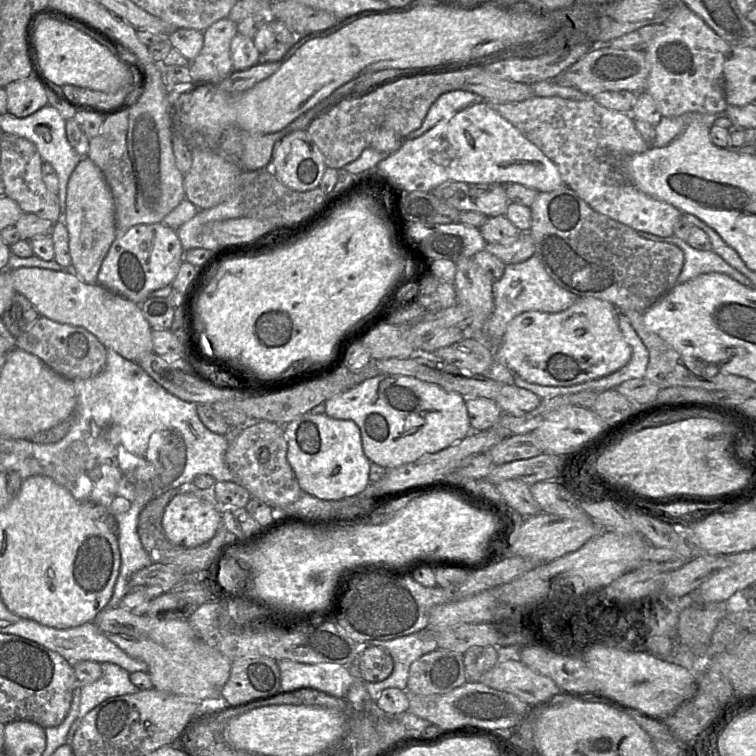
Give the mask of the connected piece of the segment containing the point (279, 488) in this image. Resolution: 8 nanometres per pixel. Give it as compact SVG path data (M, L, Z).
M265 420L244 429L232 442L228 443L225 461L235 477L235 483L245 488L270 507L286 507L301 496L302 490L287 461L287 440L283 426Z

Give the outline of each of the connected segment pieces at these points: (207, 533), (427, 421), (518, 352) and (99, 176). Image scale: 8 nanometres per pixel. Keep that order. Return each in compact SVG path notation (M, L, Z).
M181 492L173 497L162 516L162 528L172 543L195 548L209 542L221 523L221 513L209 502Z
M380 374L324 404L330 418L351 420L359 427L364 454L386 469L439 452L471 433L466 401L460 394L404 375Z
M579 297L571 307L557 313L523 312L507 325L496 348L496 359L527 382L543 386L572 386L607 376L624 367L632 355L632 349L619 329L619 313L610 302L593 297Z
M87 157L81 159L69 178L66 209L61 221L68 231L72 271L84 282L96 284L101 264L116 238L115 203L102 171Z

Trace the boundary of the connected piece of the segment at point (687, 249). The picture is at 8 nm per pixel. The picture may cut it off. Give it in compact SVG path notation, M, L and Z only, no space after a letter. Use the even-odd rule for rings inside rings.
M638 231L638 233L648 240L671 243L682 250L684 253L684 266L678 276L678 283L685 283L702 274L719 273L730 277L743 286L753 287L748 278L727 264L713 251L696 250L692 248L688 242L675 236L661 237L642 231Z

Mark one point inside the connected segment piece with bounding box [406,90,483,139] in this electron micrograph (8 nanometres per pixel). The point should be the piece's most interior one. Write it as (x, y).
(449, 103)

